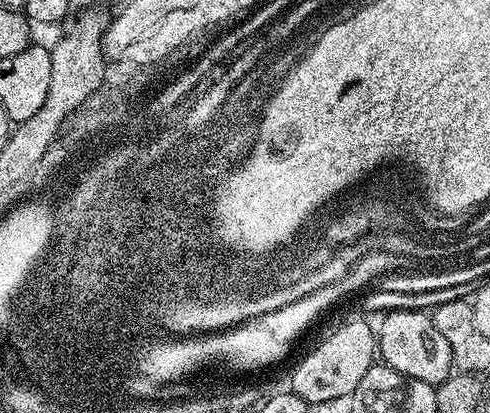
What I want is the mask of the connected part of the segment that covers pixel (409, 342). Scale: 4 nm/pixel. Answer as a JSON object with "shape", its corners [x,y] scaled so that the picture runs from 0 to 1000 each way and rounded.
{"shape":[[[802,753],[776,770],[778,789],[767,789],[769,852],[776,872],[796,884],[822,908],[839,908],[839,918],[863,918],[863,927],[880,935],[900,932],[918,903],[927,901],[920,838],[906,816],[906,804],[888,792],[882,765],[873,755]]]}

